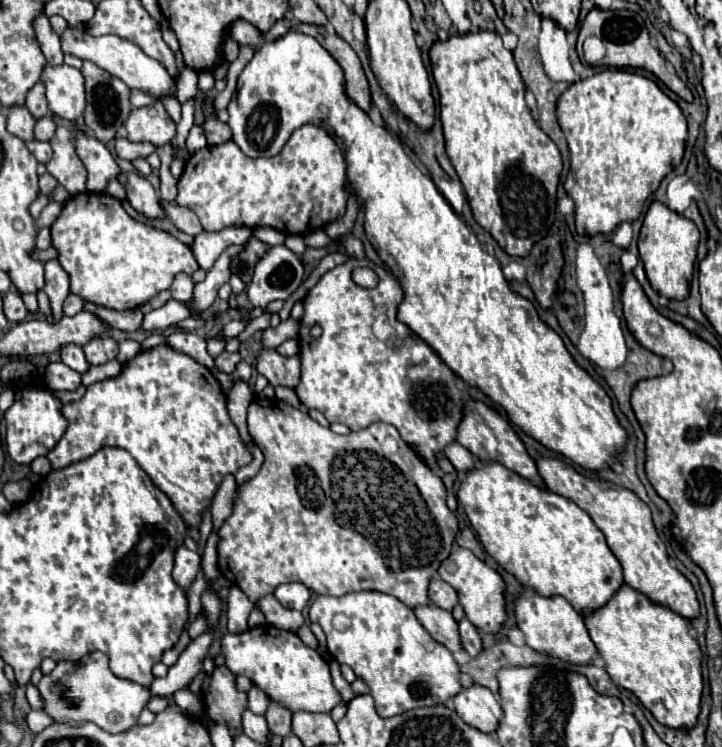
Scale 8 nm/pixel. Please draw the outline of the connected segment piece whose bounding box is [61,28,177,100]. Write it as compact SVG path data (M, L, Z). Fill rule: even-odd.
M67 28L67 30L61 34L61 46L63 46L63 52L73 54L73 56L77 56L77 58L81 58L81 60L91 60L91 62L95 62L97 66L101 66L103 70L107 70L111 76L121 78L129 88L143 90L143 92L155 96L157 100L177 94L175 80L173 80L173 76L169 76L169 72L165 70L165 66L163 66L161 62L157 62L155 58L145 56L145 54L143 54L133 42L129 42L129 40L123 40L123 38L119 38L119 36L99 36L99 38L95 38L95 36L87 34L85 30Z

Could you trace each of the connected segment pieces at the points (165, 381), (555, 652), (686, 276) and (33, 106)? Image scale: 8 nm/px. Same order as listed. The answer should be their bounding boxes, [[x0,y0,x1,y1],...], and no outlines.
[[47,346,251,526],[515,590,599,666],[638,200,699,300],[25,82,49,118]]

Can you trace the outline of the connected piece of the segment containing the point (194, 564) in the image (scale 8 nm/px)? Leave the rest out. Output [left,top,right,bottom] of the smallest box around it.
[173,546,199,592]

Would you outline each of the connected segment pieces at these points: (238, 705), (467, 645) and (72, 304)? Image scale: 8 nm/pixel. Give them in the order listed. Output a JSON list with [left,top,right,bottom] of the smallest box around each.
[[205,666,247,728],[459,618,483,658],[63,294,85,316]]

